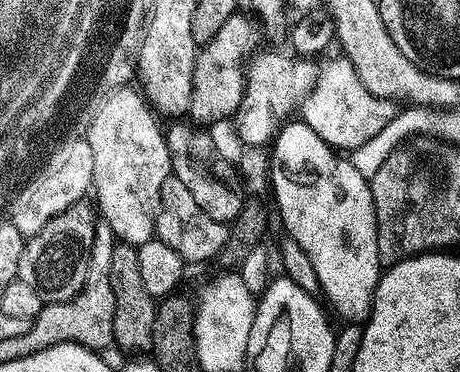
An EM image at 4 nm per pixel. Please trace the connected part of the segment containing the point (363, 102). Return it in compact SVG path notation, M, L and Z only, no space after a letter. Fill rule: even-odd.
M347 56L326 59L326 66L319 71L311 94L301 105L301 115L306 129L317 132L321 140L325 140L336 151L353 152L367 140L373 140L389 120L393 120L397 113L397 106L390 98L378 98L371 89L359 78L354 63Z

